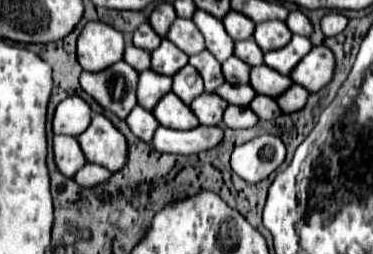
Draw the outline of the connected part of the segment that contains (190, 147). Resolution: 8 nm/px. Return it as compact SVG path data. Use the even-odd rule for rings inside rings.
M199 125L189 131L177 131L169 127L157 127L151 145L159 153L175 153L175 155L191 155L205 149L215 147L223 137L221 127L205 127Z

